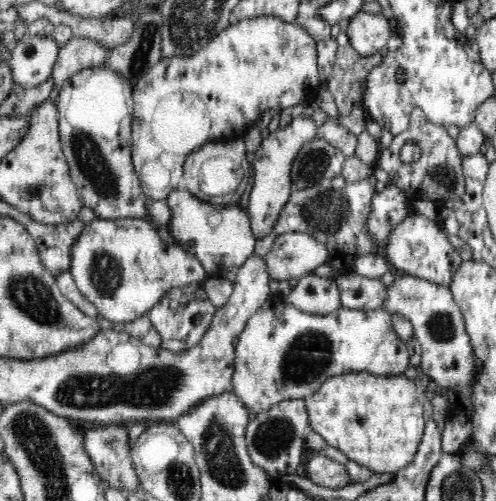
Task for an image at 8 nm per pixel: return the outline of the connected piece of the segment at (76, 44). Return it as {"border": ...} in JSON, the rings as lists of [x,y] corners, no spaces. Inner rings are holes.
{"border":[[[72,36],[70,41],[58,51],[57,62],[53,67],[53,83],[49,85],[52,95],[60,91],[60,87],[72,75],[82,71],[82,68],[100,66],[106,61],[109,53],[108,45],[93,37],[78,38]]]}

